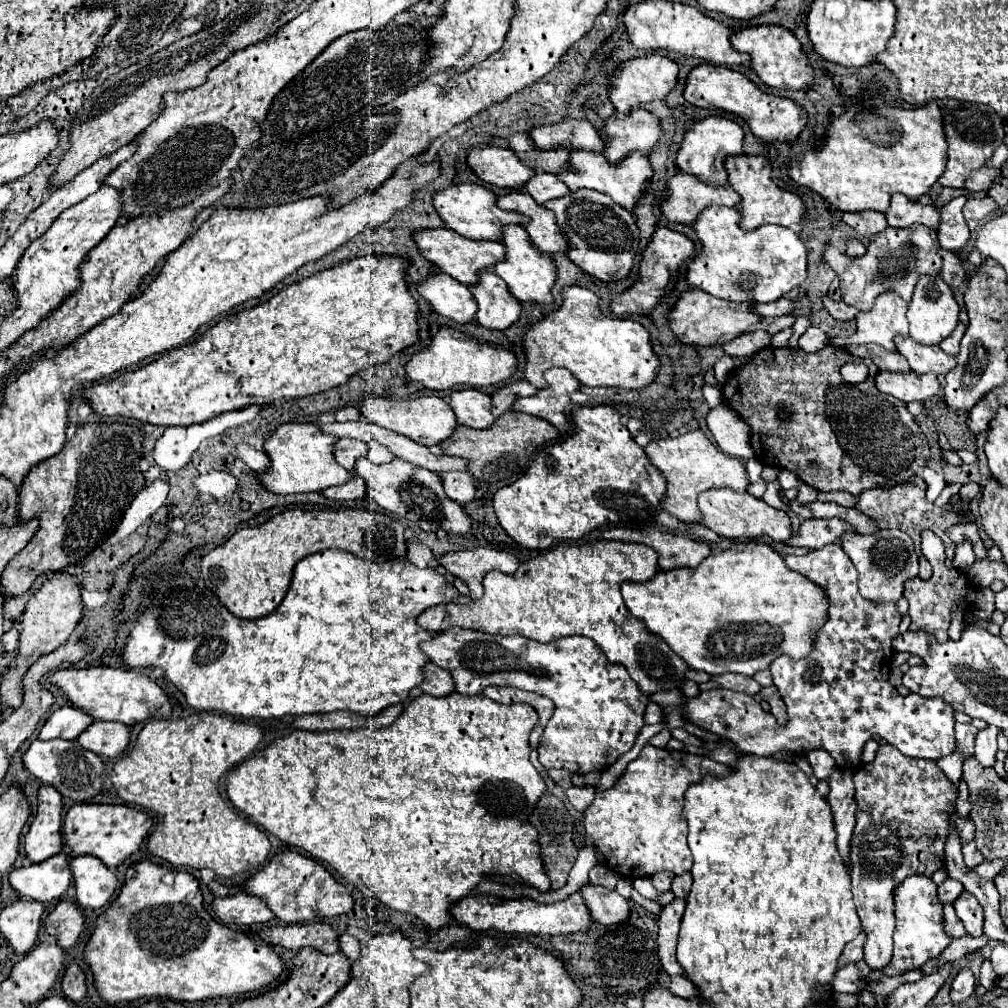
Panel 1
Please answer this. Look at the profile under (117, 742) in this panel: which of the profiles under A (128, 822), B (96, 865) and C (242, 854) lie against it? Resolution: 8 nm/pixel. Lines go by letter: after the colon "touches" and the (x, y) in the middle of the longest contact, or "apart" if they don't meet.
A: apart
B: apart
C: touches (126, 751)

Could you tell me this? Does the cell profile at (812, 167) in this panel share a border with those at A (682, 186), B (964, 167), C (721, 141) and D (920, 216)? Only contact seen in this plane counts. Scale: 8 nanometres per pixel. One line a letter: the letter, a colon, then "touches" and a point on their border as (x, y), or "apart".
A: apart
B: touches (945, 142)
C: apart
D: touches (904, 195)

